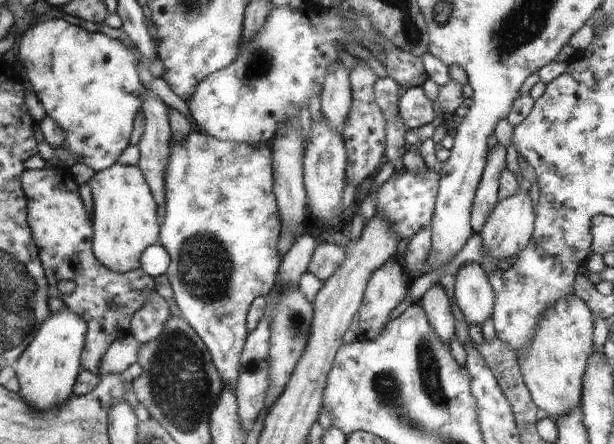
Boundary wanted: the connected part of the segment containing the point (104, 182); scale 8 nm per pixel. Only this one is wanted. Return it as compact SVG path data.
M118 162L103 171L94 172L88 181L93 195L93 216L95 217L95 254L108 269L125 274L141 267L140 256L147 247L158 241L158 217L156 201L151 189L148 189L146 175L139 166L125 166Z

